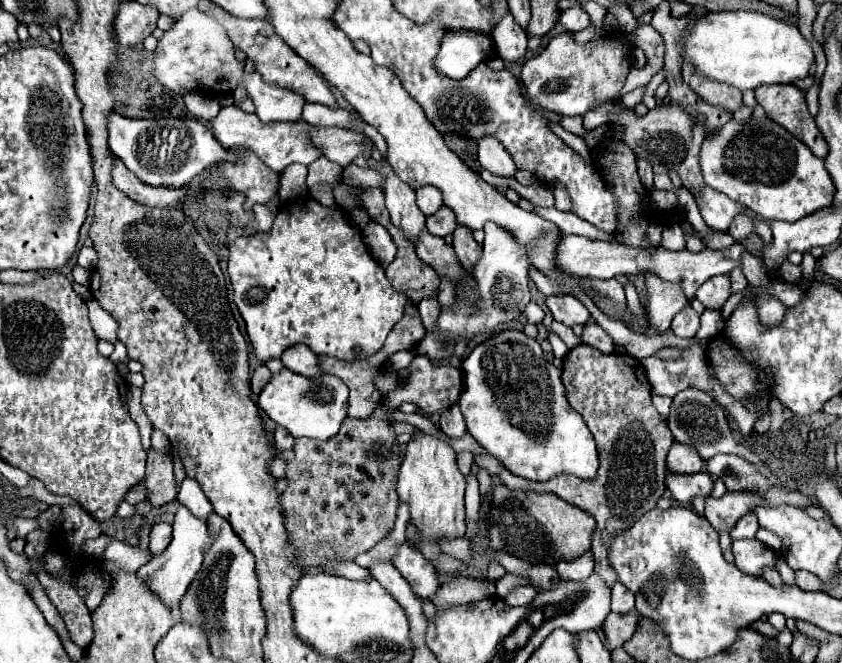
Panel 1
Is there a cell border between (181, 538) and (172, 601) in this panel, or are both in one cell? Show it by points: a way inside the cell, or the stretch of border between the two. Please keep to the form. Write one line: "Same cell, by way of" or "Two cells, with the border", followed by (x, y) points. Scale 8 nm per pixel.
Same cell, by way of (173, 570)

